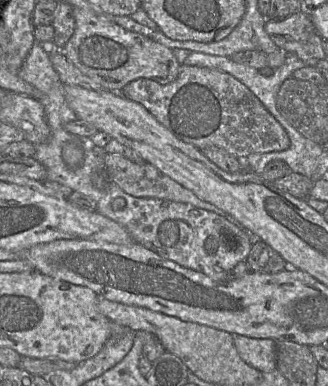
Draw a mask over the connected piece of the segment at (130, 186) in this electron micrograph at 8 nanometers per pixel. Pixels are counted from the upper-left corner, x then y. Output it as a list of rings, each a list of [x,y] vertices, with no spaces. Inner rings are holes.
[[[117,153],[106,154],[104,159],[107,177],[115,182],[127,194],[138,198],[156,198],[180,203],[187,203],[197,208],[212,211],[226,218],[237,227],[245,231],[243,225],[232,215],[226,213],[225,211],[219,209],[209,202],[201,200],[192,191],[183,187],[169,176],[163,174],[154,165],[148,162],[135,163],[127,159],[125,156]]]

